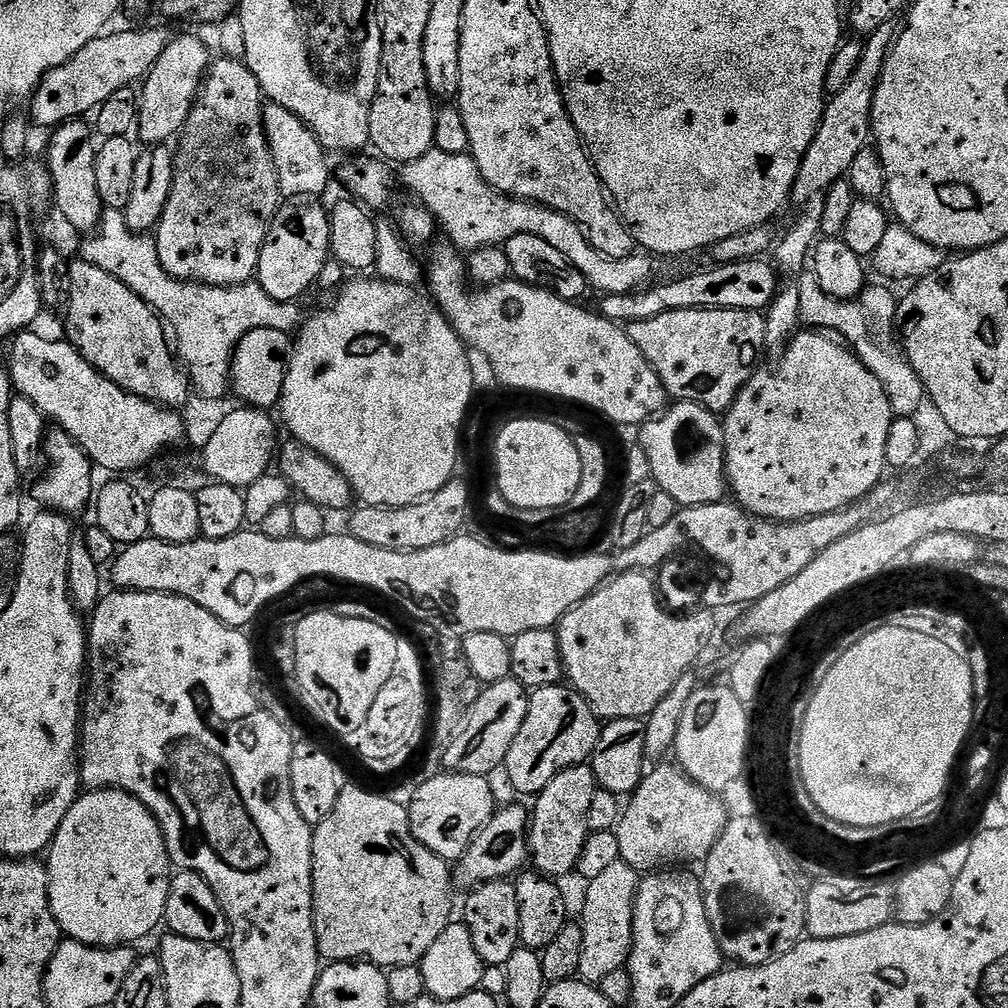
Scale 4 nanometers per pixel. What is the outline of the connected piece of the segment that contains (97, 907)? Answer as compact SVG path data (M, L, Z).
M97 788L95 790L85 791L77 795L76 801L72 803L67 814L62 818L62 822L56 831L56 837L52 840L50 847L47 849L46 867L48 870L48 897L54 918L58 922L61 933L67 939L76 940L79 944L90 944L93 946L128 946L133 942L131 940L140 940L143 936L148 936L164 919L164 907L168 891L172 885L174 875L174 865L168 858L166 842L158 822L150 814L141 800L131 796L129 792L123 792L120 788Z

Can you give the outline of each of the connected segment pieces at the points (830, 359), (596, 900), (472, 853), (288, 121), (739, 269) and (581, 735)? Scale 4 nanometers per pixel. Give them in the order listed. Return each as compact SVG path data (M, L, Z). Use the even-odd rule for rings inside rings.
M797 331L779 355L780 361L773 368L757 367L745 379L740 393L723 413L726 484L731 495L736 495L735 503L763 520L831 516L863 500L881 483L880 475L886 472L887 435L894 419L890 398L855 352L823 331Z
M605 874L598 877L592 883L587 885L588 893L584 896L584 914L586 922L583 921L584 930L584 949L582 950L582 958L580 959L579 979L593 985L599 985L602 978L606 978L606 974L610 974L613 970L625 967L628 962L628 955L632 949L632 902L634 892L631 887L620 884L620 880L616 874Z
M513 802L493 811L484 827L468 841L468 847L460 853L454 864L454 880L458 885L479 886L490 880L503 880L519 873L525 867L528 855L528 825L530 812L520 802Z
M265 103L264 133L270 146L270 154L278 170L280 192L292 196L295 192L305 192L305 197L320 198L328 188L328 160L325 148L320 145L320 139L314 135L312 129L298 118L286 106ZM325 156L325 157L324 157Z
M741 258L731 260L729 264L716 262L713 263L713 268L704 268L701 272L689 271L679 278L669 279L669 284L657 283L621 296L604 296L598 305L598 311L607 320L613 320L621 326L658 318L658 314L670 310L686 308L741 308L747 312L760 312L767 309L776 297L778 272L769 261L768 265L766 261L756 259ZM656 286L657 288L652 288Z
M551 684L545 688L535 689L528 697L528 709L522 728L518 730L508 751L508 757L504 759L502 765L510 774L510 782L515 786L517 793L539 794L558 773L585 763L591 757L594 746L598 742L601 727L596 711L585 702L575 688Z

